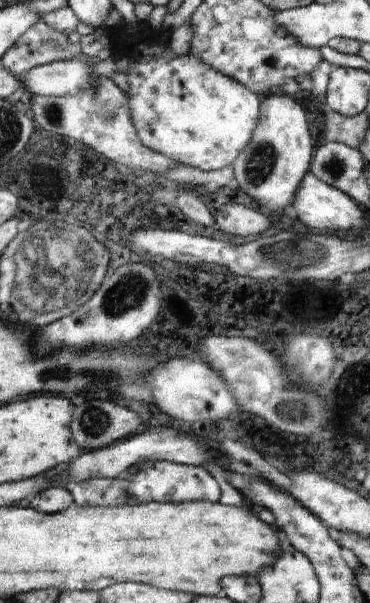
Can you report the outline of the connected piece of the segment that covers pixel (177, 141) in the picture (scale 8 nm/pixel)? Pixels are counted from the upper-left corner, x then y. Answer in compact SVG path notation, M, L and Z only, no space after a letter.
M141 45L137 53L127 55L132 61L132 70L118 78L123 91L129 96L133 123L142 143L148 148L173 158L179 164L199 168L204 172L233 165L247 142L259 119L261 101L255 92L238 80L223 75L191 53L167 57L166 45Z

